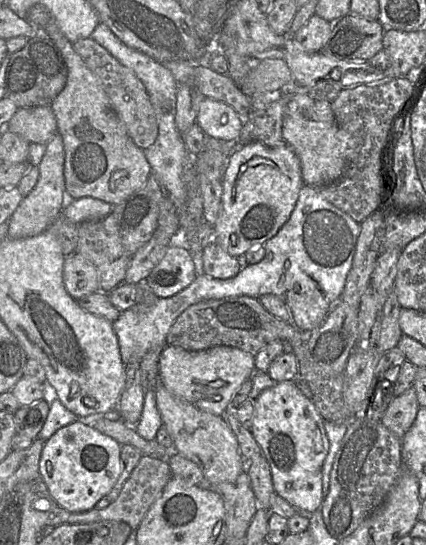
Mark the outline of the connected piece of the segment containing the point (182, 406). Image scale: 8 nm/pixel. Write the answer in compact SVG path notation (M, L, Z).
M161 384L155 387L155 397L162 424L173 440L175 451L197 464L203 473L204 479L214 486L218 486L233 483L243 471L246 472L247 462L243 459L237 440L223 416L213 415L197 409L190 403L171 394Z

